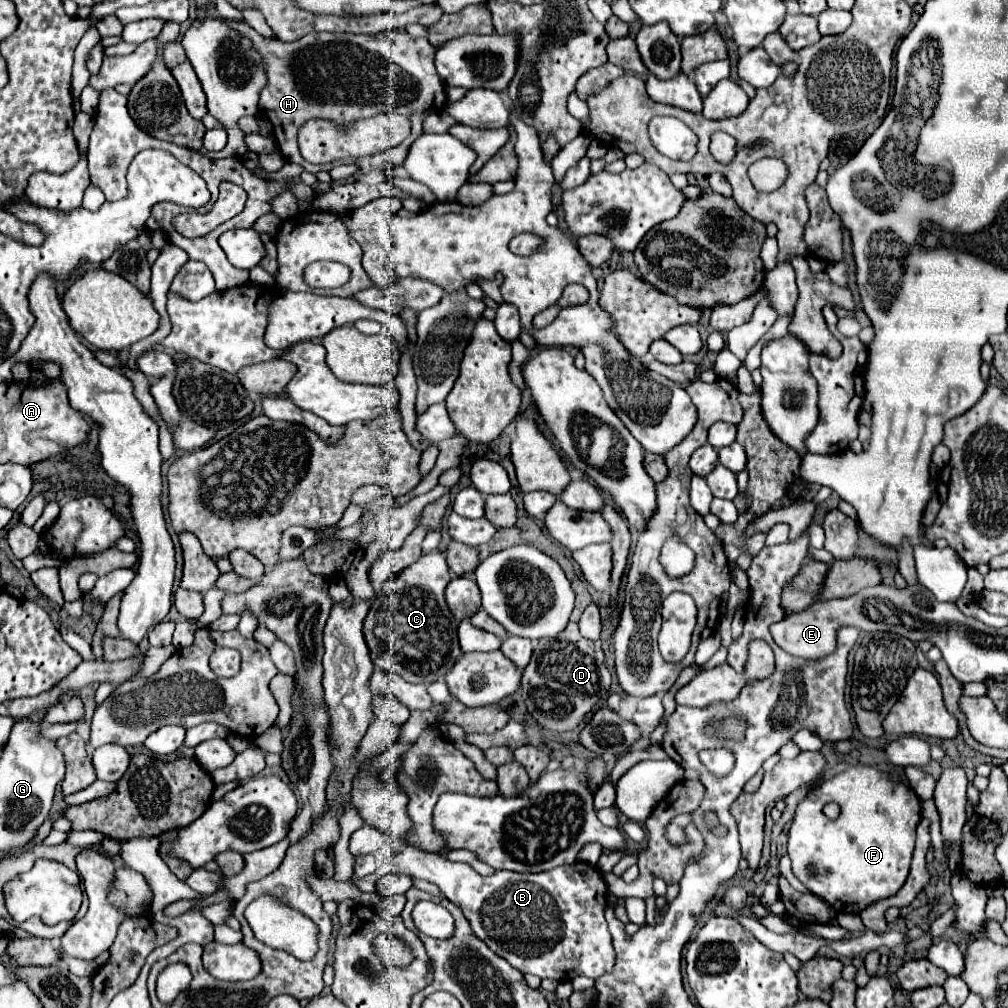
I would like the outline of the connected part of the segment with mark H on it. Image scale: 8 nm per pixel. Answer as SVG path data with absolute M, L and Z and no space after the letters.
M229 22L231 28L239 30L241 34L249 36L259 52L265 56L267 62L267 86L261 92L259 98L259 108L261 112L269 118L269 122L273 124L273 136L277 140L277 146L281 150L281 154L295 164L301 164L307 172L317 174L319 170L323 170L321 166L309 164L301 158L299 148L297 148L297 132L299 128L315 118L323 118L323 120L331 120L337 124L353 124L361 118L371 118L377 116L381 112L397 112L397 114L405 114L411 118L413 124L413 132L411 136L395 148L389 148L377 156L371 158L359 158L359 160L349 160L353 164L357 164L361 168L361 172L369 172L375 168L387 168L389 166L399 166L409 150L409 144L421 136L423 128L423 120L429 112L437 112L441 104L445 104L445 90L441 84L441 78L437 76L437 70L433 66L433 52L435 48L429 43L427 38L414 38L405 34L405 32L379 32L379 34L341 34L341 32L311 32L307 36L303 36L303 40L297 42L281 42L281 40L265 40L263 36L259 36L253 28L249 28L247 24L235 24Z

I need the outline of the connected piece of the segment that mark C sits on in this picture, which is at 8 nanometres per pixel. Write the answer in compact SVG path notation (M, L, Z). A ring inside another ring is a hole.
M441 552L421 556L415 564L393 576L375 596L363 624L363 636L373 664L393 672L411 684L433 684L461 658L457 640L457 620L445 604L443 590L451 580L449 566Z

